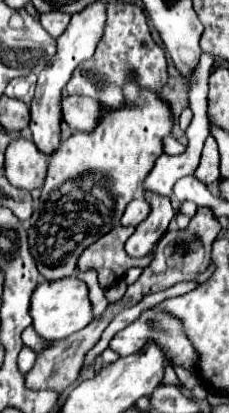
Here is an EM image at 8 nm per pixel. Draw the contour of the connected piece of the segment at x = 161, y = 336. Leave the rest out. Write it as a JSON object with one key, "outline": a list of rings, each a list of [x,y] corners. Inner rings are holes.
{"outline":[[[144,310],[142,316],[120,330],[112,342],[110,348],[120,354],[120,356],[130,356],[144,344],[144,340],[160,340],[160,346],[164,348],[168,360],[194,370],[196,368],[196,358],[192,352],[192,344],[188,344],[188,338],[184,332],[180,332],[180,324],[172,320],[172,316],[160,316],[156,310]]]}

